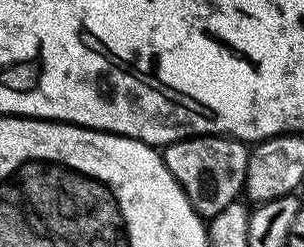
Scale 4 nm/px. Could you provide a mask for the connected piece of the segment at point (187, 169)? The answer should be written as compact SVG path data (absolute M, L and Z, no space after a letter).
M195 136L181 138L165 147L166 166L182 185L194 209L203 216L212 216L220 208L228 208L243 193L246 165L250 159L245 141L229 136Z

